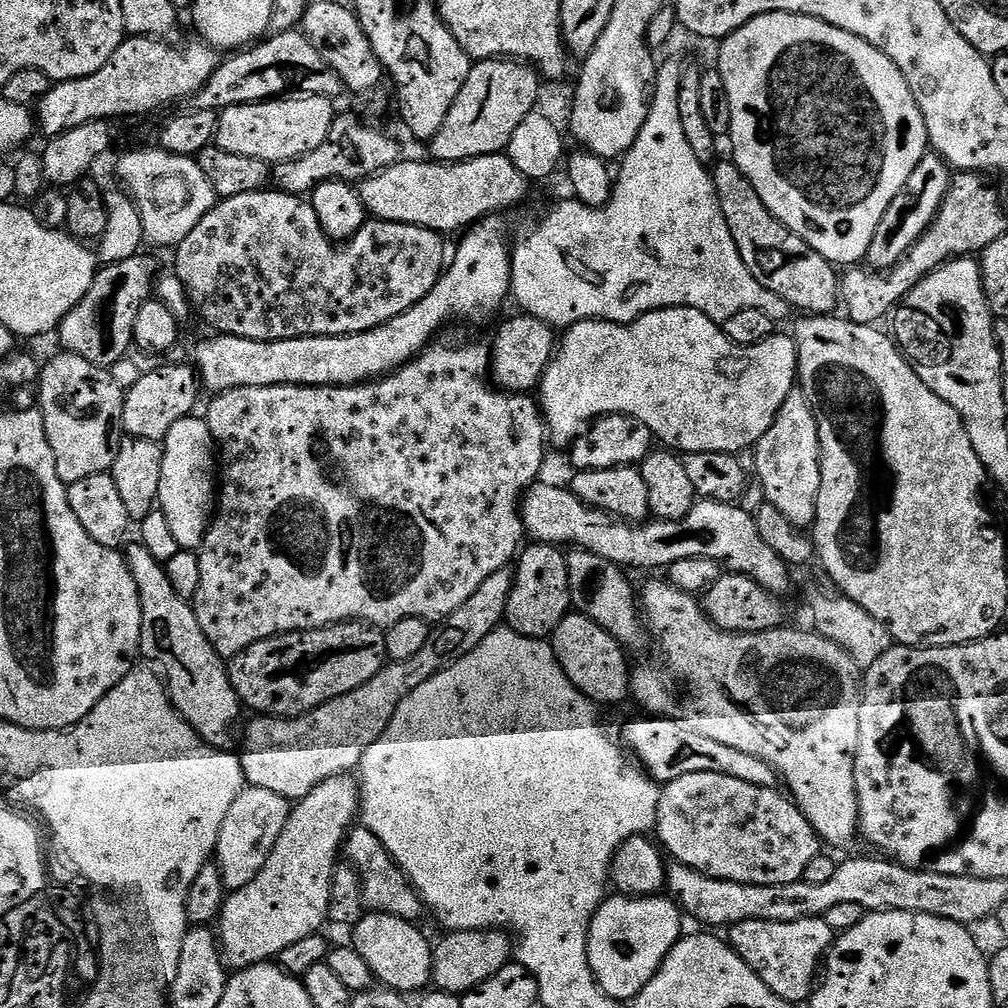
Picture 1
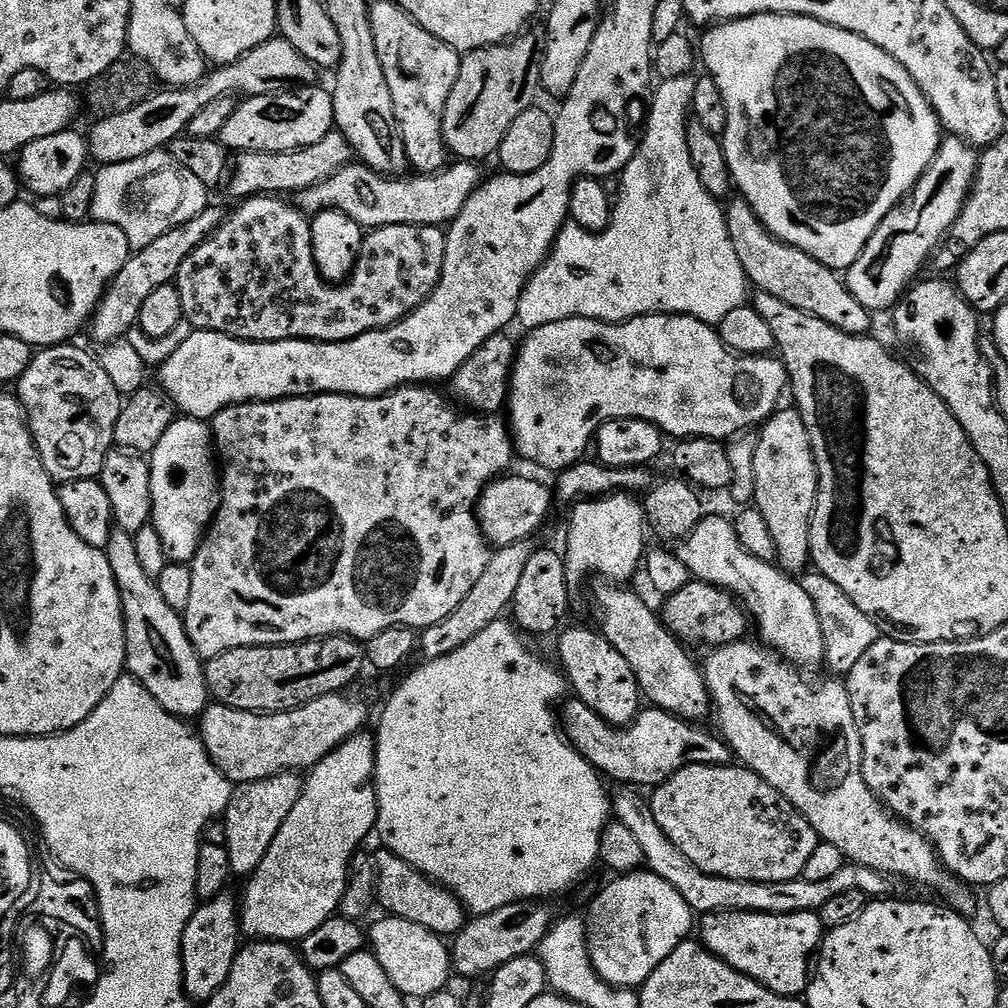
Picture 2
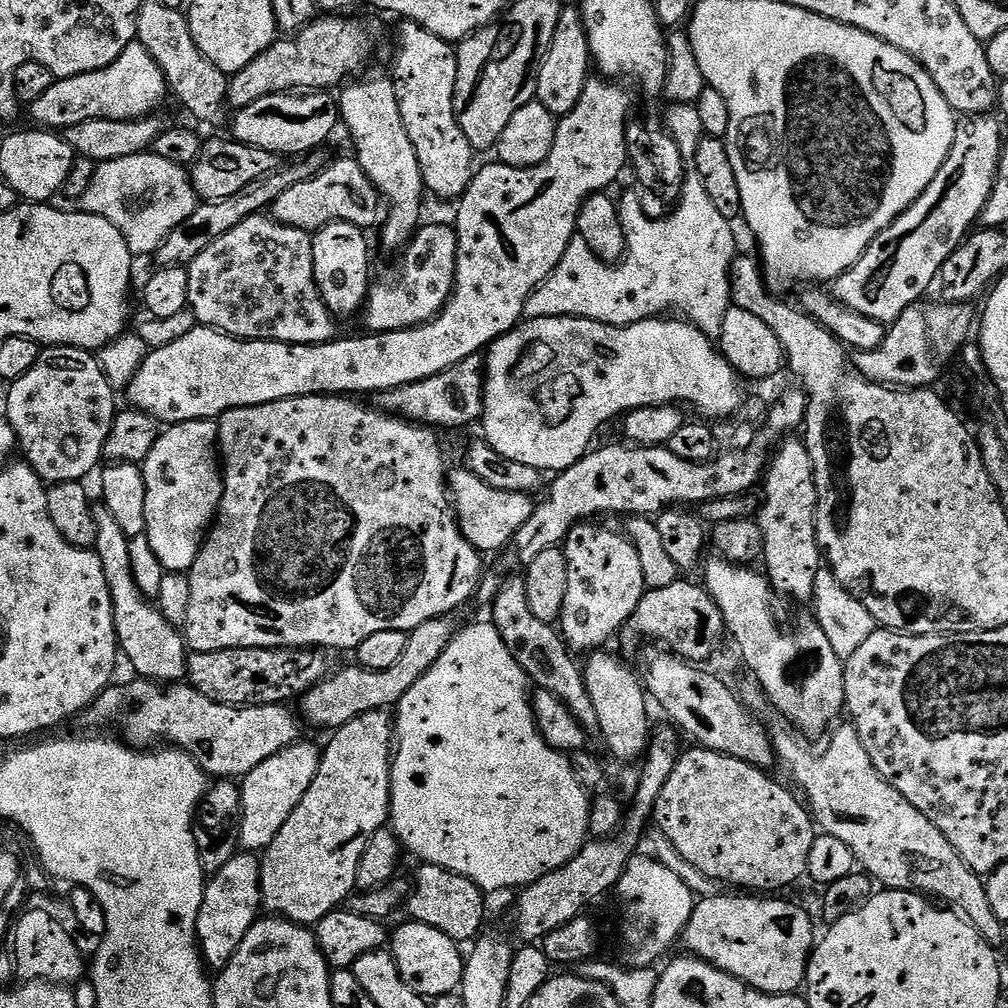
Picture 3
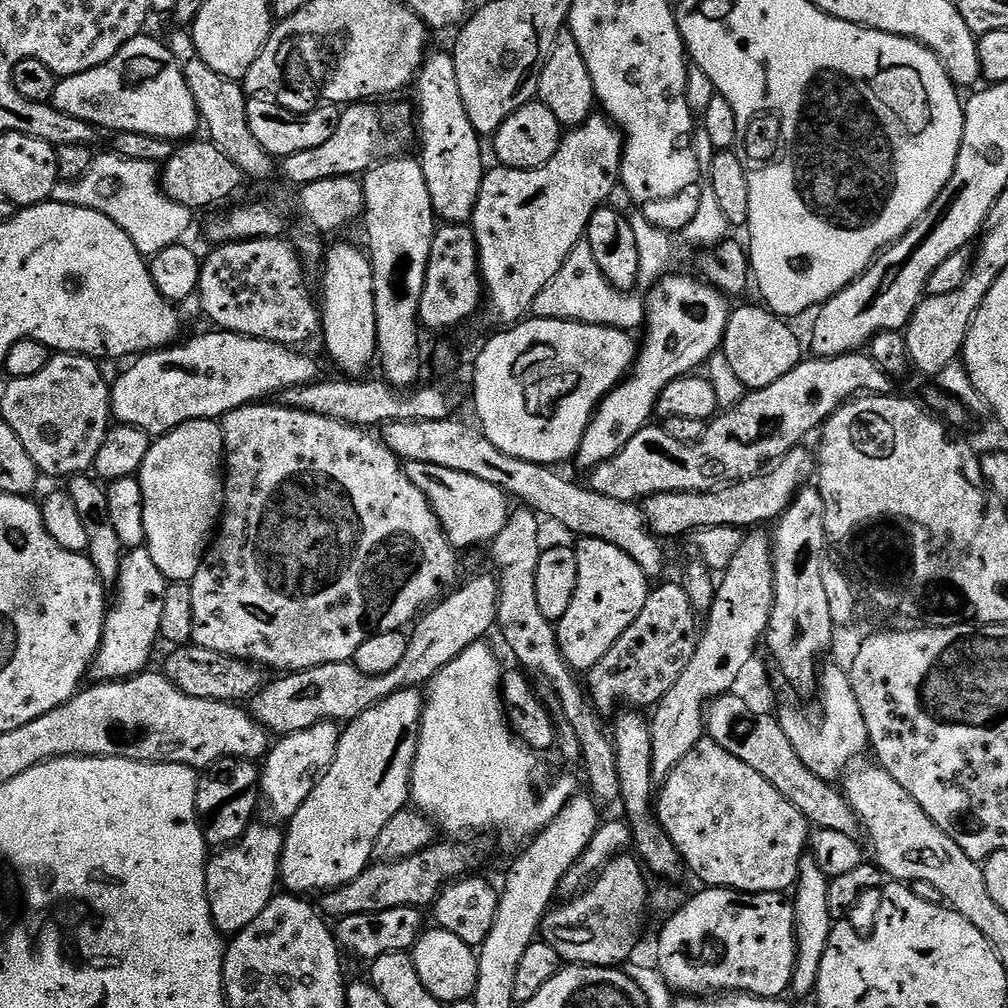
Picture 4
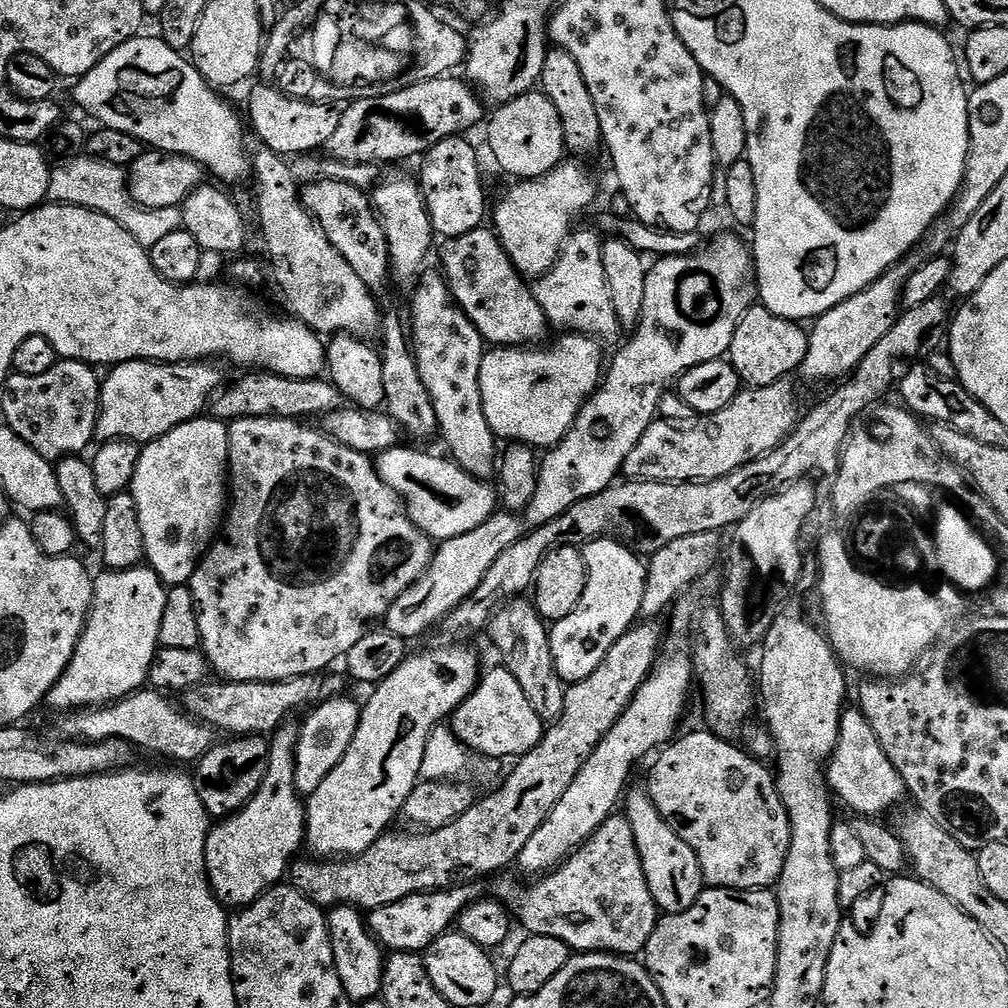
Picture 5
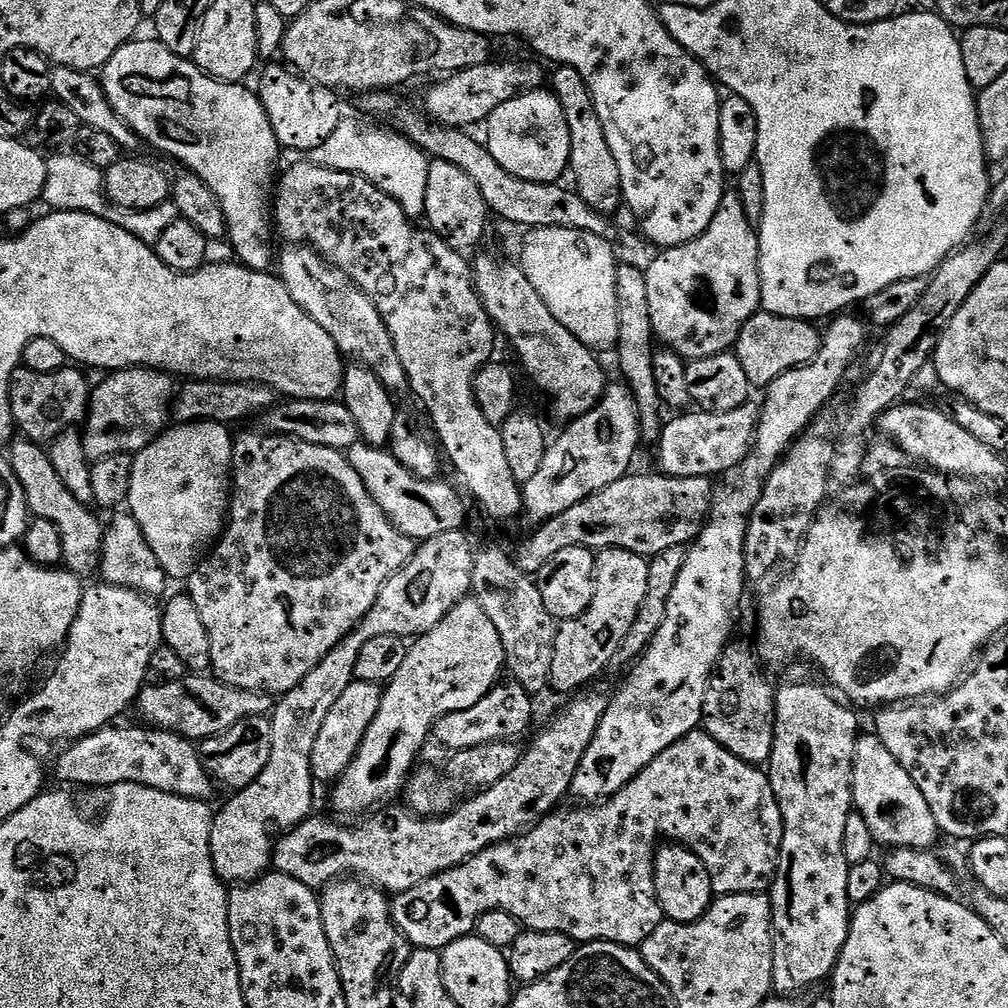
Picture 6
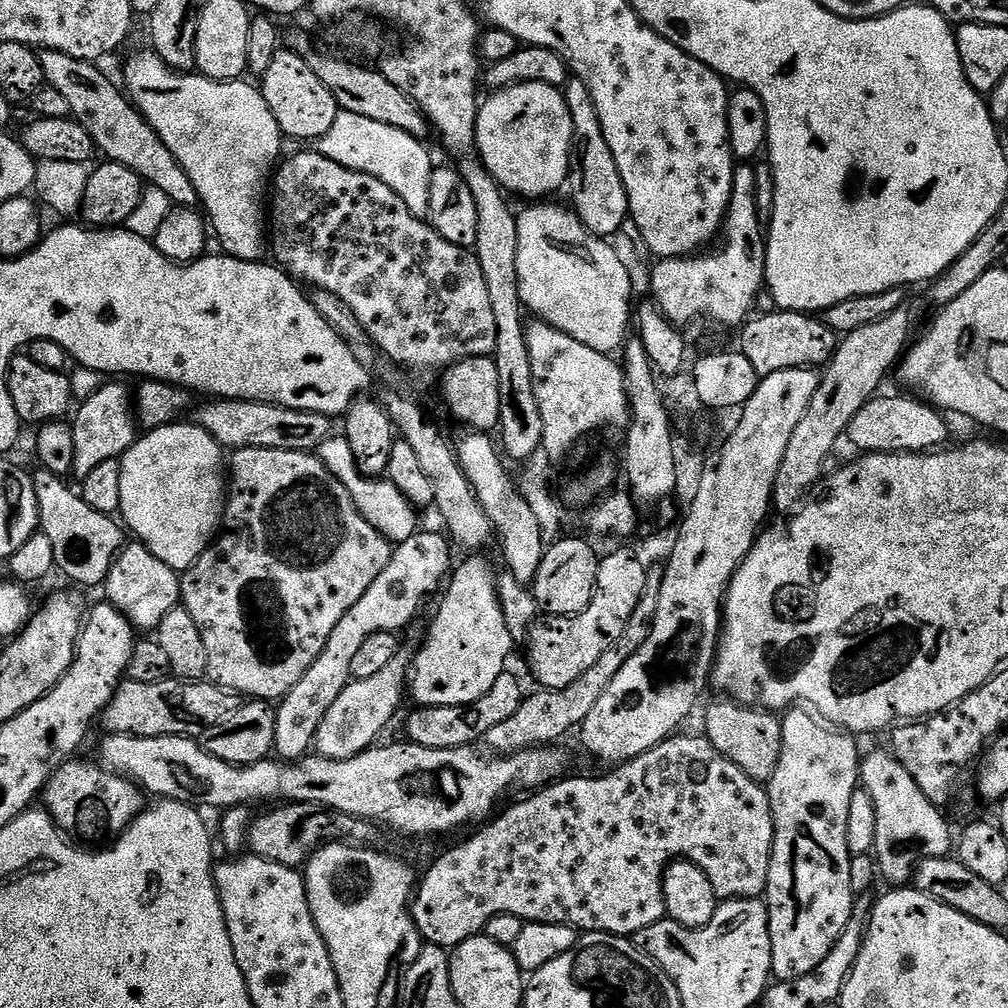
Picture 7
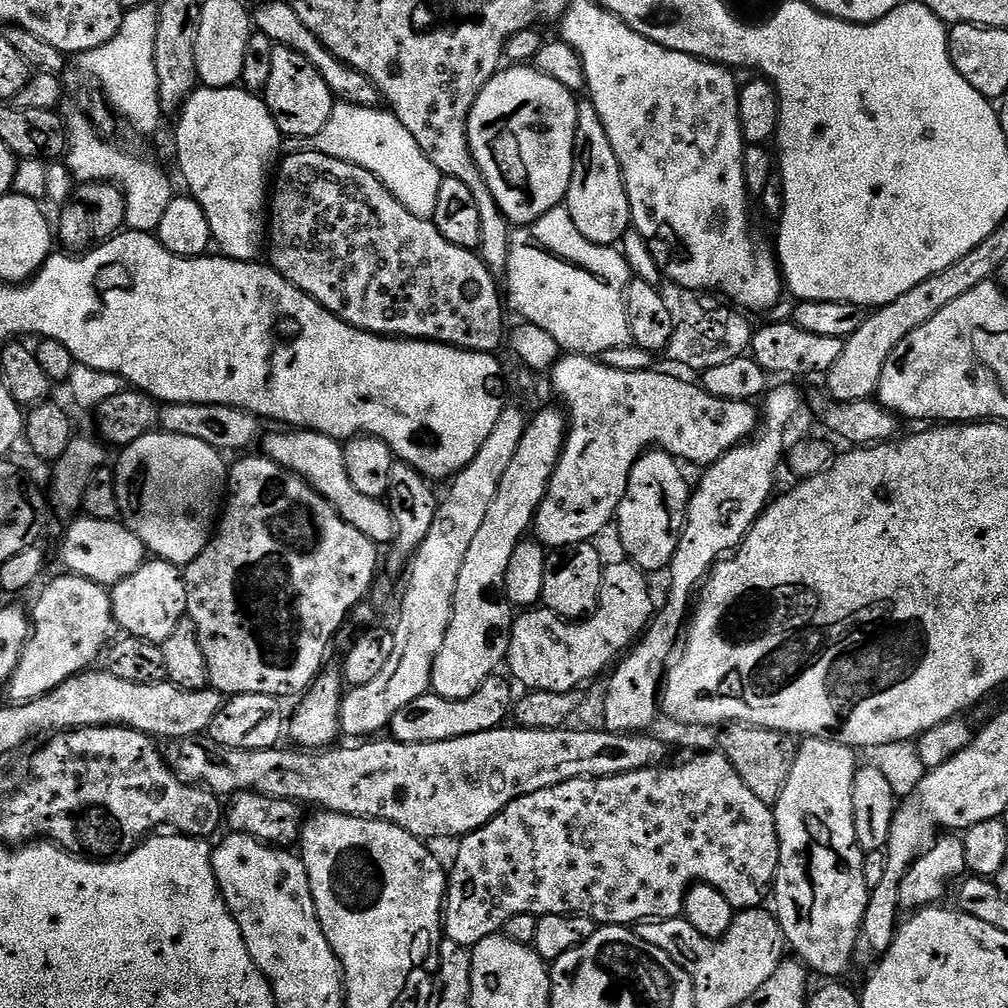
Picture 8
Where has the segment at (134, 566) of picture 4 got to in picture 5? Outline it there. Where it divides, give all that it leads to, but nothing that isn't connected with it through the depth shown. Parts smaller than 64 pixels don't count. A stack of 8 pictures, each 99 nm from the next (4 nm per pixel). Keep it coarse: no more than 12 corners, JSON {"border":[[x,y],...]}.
{"border":[[150,566],[101,571],[47,707],[148,684],[168,588]]}

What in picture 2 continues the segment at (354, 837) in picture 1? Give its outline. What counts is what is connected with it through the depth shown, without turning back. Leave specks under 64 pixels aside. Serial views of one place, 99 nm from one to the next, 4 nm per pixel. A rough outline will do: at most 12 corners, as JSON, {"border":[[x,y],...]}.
{"border":[[393,852],[375,853],[385,913],[454,938],[469,913]]}

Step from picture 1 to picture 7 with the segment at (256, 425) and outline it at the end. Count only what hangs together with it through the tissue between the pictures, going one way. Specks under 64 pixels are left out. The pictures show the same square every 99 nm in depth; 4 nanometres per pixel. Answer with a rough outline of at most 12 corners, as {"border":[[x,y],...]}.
{"border":[[237,448],[180,576],[207,679],[279,701],[386,570],[319,455]]}

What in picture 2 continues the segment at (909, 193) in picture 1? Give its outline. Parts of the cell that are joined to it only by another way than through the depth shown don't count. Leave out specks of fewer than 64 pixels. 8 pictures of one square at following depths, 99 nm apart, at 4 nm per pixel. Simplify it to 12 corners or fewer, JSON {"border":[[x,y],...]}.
{"border":[[954,135],[846,269],[869,312],[899,304],[954,226],[978,152]]}

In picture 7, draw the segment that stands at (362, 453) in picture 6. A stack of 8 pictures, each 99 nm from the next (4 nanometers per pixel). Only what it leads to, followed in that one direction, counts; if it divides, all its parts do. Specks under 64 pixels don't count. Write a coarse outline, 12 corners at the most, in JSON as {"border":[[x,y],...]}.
{"border":[[343,434],[318,455],[362,518],[393,545],[418,531],[416,505],[367,476]]}

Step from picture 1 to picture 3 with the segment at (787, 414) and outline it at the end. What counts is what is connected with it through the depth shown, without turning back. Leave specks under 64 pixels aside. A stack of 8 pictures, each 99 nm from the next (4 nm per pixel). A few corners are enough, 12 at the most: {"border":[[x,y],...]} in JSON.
{"border":[[803,439],[762,481],[762,564],[781,597],[811,601],[822,567],[816,471]]}

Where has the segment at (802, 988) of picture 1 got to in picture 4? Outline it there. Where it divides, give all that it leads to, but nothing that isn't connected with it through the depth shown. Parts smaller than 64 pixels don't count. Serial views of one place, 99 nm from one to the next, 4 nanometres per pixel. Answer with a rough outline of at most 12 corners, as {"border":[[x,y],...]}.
{"border":[[705,887],[664,924],[676,994],[780,998],[796,909]]}

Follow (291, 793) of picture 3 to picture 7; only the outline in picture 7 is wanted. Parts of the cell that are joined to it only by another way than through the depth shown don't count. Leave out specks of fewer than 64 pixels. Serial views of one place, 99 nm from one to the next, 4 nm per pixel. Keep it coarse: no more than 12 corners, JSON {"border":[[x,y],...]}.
{"border":[[412,656],[353,680],[318,726],[327,760],[373,747],[406,700]]}

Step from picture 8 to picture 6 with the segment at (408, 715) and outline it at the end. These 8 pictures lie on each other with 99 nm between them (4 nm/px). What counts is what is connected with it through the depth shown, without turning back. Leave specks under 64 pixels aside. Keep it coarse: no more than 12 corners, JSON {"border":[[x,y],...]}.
{"border":[[497,682],[470,710],[454,710],[435,743],[457,752],[515,741],[532,724],[533,697]]}

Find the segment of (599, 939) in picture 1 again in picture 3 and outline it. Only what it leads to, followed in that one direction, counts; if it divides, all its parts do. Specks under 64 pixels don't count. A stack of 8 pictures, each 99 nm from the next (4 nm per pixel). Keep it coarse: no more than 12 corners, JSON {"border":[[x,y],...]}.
{"border":[[655,855],[630,858],[620,952],[651,968],[678,944],[694,893]]}

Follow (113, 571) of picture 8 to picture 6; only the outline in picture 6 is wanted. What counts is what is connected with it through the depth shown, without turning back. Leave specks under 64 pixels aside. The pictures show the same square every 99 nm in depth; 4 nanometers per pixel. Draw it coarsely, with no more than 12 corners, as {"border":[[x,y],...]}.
{"border":[[11,441],[29,513],[62,534],[63,567],[100,567],[105,530],[37,441]]}

